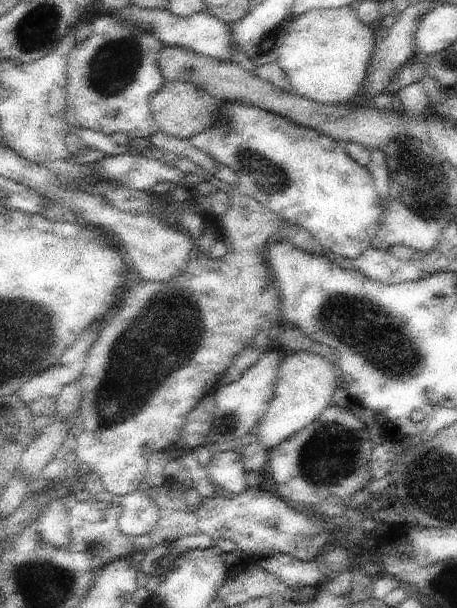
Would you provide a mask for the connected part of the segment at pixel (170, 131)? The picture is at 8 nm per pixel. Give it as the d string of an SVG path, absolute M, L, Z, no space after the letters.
M177 81L166 82L163 85L151 100L151 108L158 130L162 130L166 135L188 141L213 126L220 111L219 103L218 99L214 99L206 90L200 89L195 84Z

